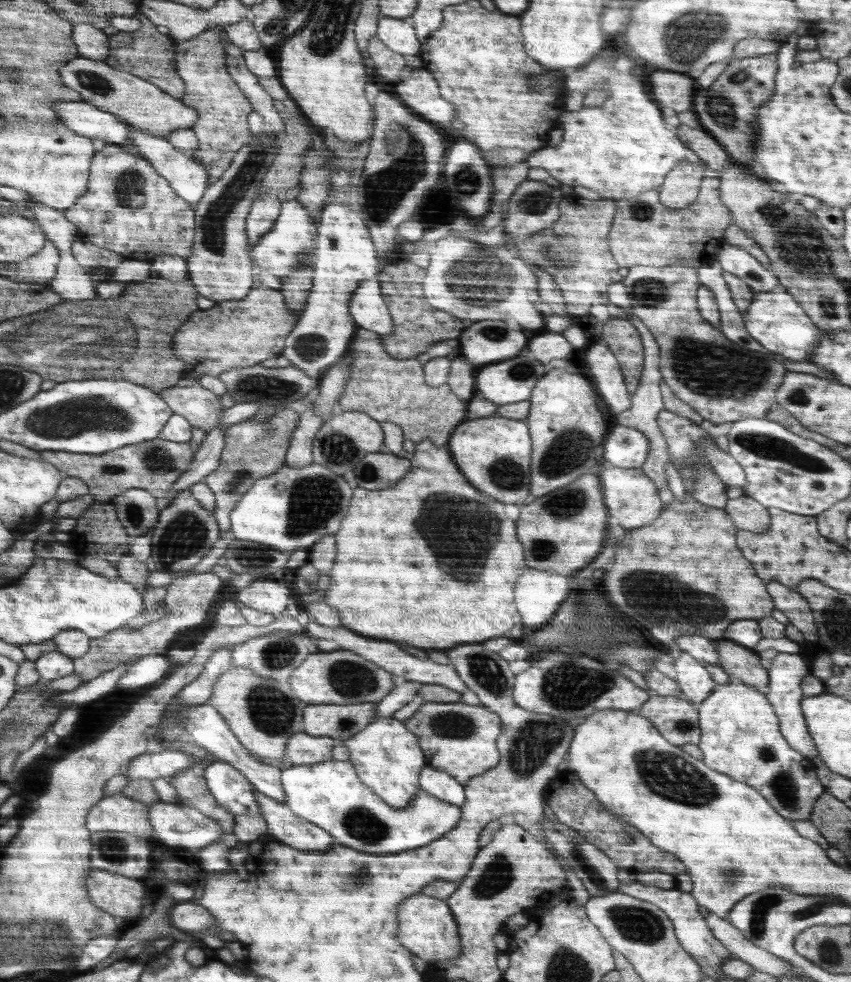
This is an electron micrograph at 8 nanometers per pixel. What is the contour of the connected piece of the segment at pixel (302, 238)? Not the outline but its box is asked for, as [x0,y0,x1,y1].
[250,197,318,282]

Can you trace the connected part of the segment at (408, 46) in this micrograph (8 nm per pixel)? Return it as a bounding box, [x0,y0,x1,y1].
[375,17,421,57]

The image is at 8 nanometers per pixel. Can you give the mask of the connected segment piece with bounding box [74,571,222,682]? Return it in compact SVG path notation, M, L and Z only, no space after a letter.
M210 572L186 574L172 580L166 587L166 596L163 604L170 610L162 620L154 621L149 625L141 626L136 630L116 629L109 632L106 636L96 637L89 642L88 652L75 658L74 672L81 676L83 682L98 678L105 672L111 671L116 665L121 665L127 660L140 658L146 655L162 655L168 651L168 644L180 630L192 628L202 624L207 616L210 602L214 600L218 588L222 586L222 580Z

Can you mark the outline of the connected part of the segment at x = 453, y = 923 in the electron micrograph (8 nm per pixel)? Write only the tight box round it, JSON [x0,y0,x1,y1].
[397,894,462,962]

